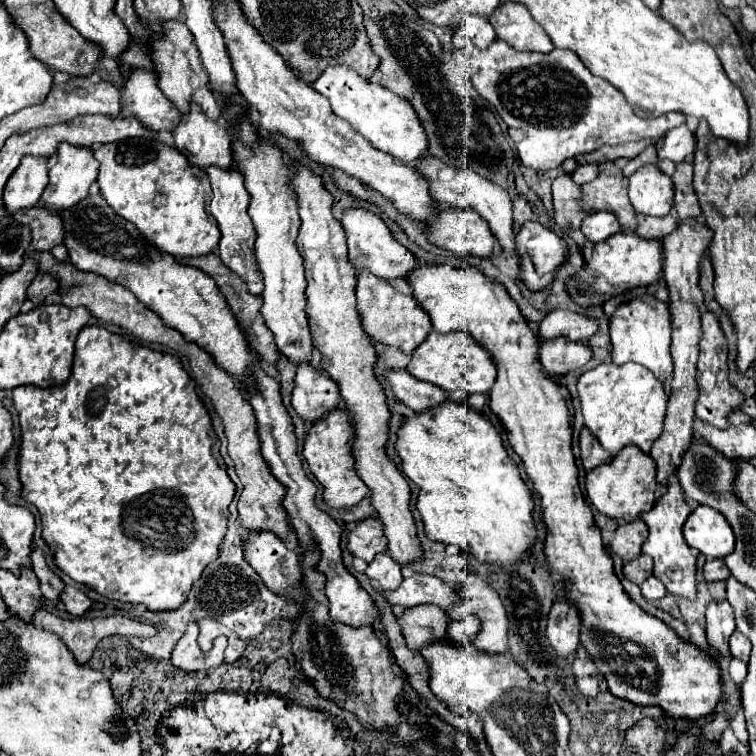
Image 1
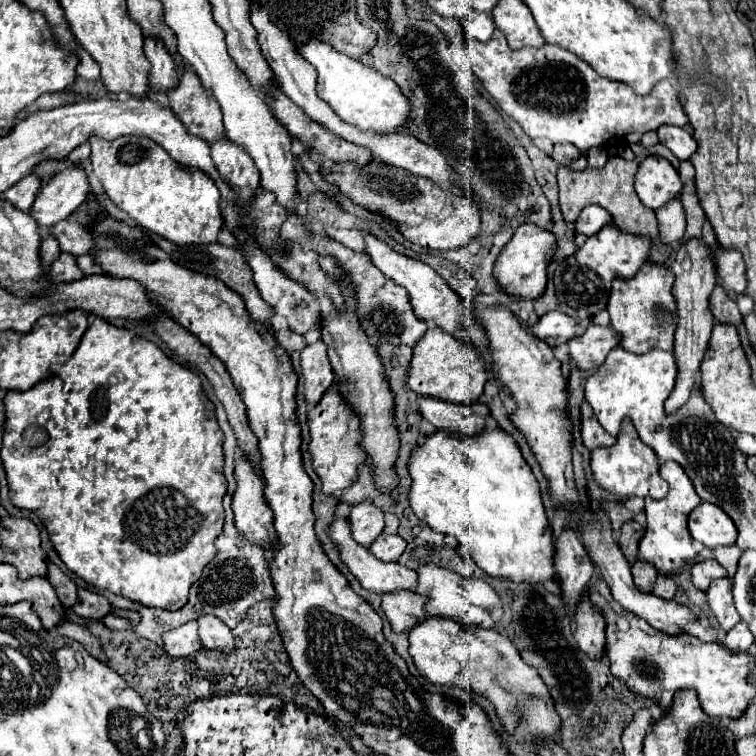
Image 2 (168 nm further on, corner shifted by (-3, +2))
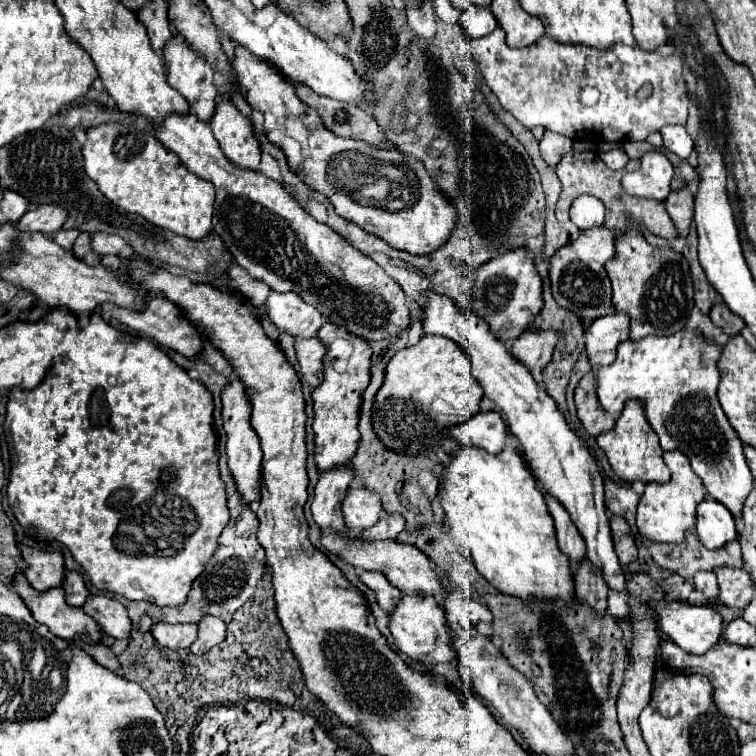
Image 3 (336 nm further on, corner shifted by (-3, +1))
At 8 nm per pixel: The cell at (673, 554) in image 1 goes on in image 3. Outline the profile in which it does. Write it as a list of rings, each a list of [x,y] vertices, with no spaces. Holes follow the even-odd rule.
[[[667,451],[663,457],[671,469],[671,481],[645,485],[645,493],[637,507],[637,529],[643,537],[657,543],[681,543],[685,539],[685,531],[695,527],[695,507],[705,499],[707,491],[681,451]]]

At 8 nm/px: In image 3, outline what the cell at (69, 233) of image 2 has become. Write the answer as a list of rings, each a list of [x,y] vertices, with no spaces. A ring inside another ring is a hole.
[[[93,233],[91,245],[95,253],[99,255],[121,255],[121,257],[133,257],[135,251],[131,245],[127,245],[125,239],[111,233]]]

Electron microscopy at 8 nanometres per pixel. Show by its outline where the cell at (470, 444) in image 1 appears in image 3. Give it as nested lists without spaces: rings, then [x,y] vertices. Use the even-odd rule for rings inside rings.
[[[495,411],[475,413],[467,423],[451,427],[449,435],[455,437],[457,441],[469,445],[469,447],[461,449],[459,455],[451,457],[451,461],[445,465],[445,471],[441,475],[443,485],[445,485],[441,491],[441,507],[447,513],[447,529],[453,535],[453,539],[459,545],[469,549],[479,573],[497,591],[515,595],[515,599],[563,601],[563,603],[559,603],[559,607],[573,603],[575,589],[573,589],[571,563],[567,563],[567,557],[557,547],[553,519],[545,505],[545,497],[539,491],[537,479],[525,467],[525,461],[519,457],[519,453],[511,447],[505,447],[507,425],[501,419],[501,415]]]

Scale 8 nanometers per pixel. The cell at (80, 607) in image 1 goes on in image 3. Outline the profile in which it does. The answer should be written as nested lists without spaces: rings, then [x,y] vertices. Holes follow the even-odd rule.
[[[89,597],[83,611],[87,615],[91,615],[107,635],[115,637],[115,639],[127,639],[131,635],[131,619],[127,615],[127,609],[123,607],[123,603],[111,599],[111,597]]]

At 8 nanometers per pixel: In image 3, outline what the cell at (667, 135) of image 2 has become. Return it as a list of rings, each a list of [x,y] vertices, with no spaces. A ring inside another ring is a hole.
[[[667,125],[661,129],[663,135],[663,145],[673,151],[679,159],[687,159],[693,151],[693,139],[689,137],[687,129],[681,125]]]

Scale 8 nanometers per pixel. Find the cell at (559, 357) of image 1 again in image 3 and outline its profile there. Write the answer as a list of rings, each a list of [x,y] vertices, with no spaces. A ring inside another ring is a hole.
[[[607,313],[593,321],[585,335],[589,363],[597,371],[599,367],[615,361],[617,345],[629,339],[629,319],[623,313]]]

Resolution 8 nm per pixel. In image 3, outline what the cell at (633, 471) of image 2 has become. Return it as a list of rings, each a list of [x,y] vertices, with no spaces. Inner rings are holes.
[[[627,401],[621,417],[615,423],[615,427],[611,431],[605,431],[603,435],[599,435],[597,443],[607,453],[609,463],[611,463],[613,471],[617,473],[617,477],[621,477],[623,481],[633,483],[633,481],[641,479],[645,483],[651,483],[651,481],[667,483],[669,469],[663,461],[663,449],[659,445],[659,439],[655,435],[655,431],[651,429],[651,425],[647,423],[643,403]]]

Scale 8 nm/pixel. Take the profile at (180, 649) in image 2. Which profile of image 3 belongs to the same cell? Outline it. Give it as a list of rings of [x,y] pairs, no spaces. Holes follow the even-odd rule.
[[[153,623],[151,635],[155,641],[169,649],[183,649],[191,647],[191,643],[197,639],[197,625],[171,625],[171,623]]]

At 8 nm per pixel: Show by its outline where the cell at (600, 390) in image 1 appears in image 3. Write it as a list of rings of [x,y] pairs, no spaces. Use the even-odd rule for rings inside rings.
[[[699,329],[625,341],[617,347],[617,359],[597,369],[597,397],[601,407],[613,417],[619,417],[625,401],[641,399],[645,403],[645,415],[659,435],[661,447],[665,451],[683,451],[691,459],[693,471],[703,479],[707,493],[723,503],[733,517],[741,517],[743,501],[753,489],[753,475],[745,463],[743,441],[719,407],[719,351],[721,347]]]

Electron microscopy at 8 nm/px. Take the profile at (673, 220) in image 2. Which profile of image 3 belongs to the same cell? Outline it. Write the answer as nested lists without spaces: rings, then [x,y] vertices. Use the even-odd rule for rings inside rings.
[[[687,187],[673,191],[665,199],[665,207],[667,207],[667,213],[671,215],[677,231],[679,231],[679,237],[687,237],[689,225],[693,221],[693,195],[691,195],[691,191]]]

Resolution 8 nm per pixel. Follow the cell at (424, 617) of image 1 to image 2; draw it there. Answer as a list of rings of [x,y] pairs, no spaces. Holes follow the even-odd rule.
[[[393,592],[393,594],[383,594],[383,612],[389,618],[391,626],[395,632],[403,634],[409,632],[411,628],[417,626],[417,622],[427,620],[429,614],[425,610],[425,602],[421,594],[413,592]]]

